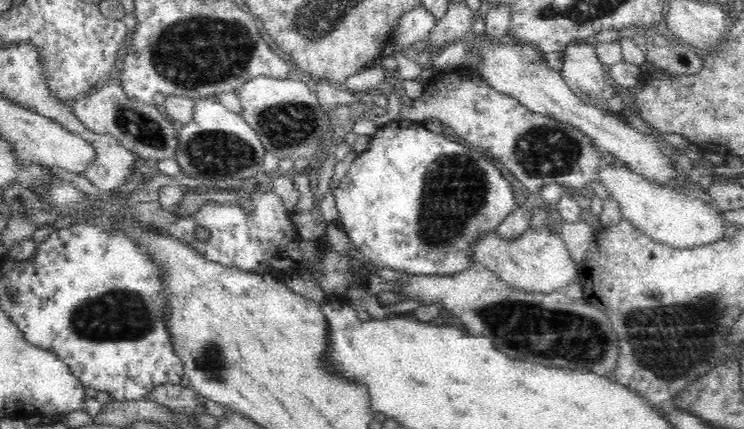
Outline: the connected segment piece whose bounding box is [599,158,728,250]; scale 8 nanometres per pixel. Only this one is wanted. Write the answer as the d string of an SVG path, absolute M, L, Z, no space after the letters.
M613 158L600 170L599 182L606 185L611 197L619 202L623 220L656 243L679 250L692 249L724 239L728 230L714 206L708 206L700 198L676 192L674 187L654 184Z

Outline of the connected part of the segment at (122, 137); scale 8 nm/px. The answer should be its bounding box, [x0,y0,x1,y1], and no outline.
[70,80,177,162]

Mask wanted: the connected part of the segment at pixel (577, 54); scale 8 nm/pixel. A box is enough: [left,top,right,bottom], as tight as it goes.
[559,44,616,114]

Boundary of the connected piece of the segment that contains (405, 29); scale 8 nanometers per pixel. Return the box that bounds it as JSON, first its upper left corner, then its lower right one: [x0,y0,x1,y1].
[382,3,438,58]

